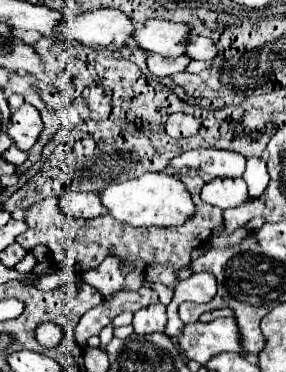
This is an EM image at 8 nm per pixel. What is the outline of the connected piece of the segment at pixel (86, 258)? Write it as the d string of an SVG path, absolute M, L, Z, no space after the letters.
M180 175L180 179L190 189L194 203L196 203L196 215L182 227L132 227L116 221L110 215L102 215L96 219L74 219L66 217L58 209L58 199L48 197L40 203L34 203L26 211L26 223L28 231L16 237L16 241L32 251L36 245L46 245L52 255L52 263L58 271L82 275L88 269L98 267L108 255L118 257L122 263L132 263L134 269L142 271L148 281L158 281L174 289L180 283L180 269L188 265L188 255L194 247L200 247L218 227L224 227L224 209L216 205L206 205L200 199L200 189L204 185L204 179L200 175Z

